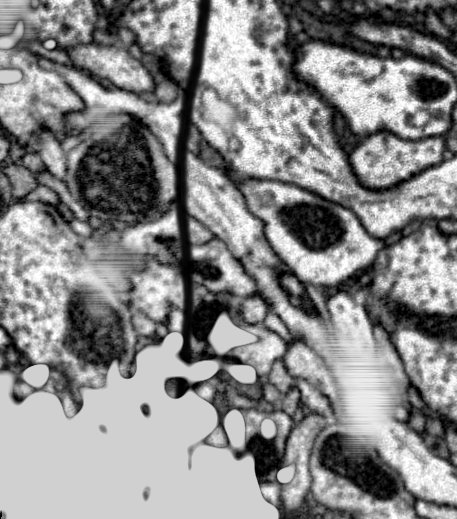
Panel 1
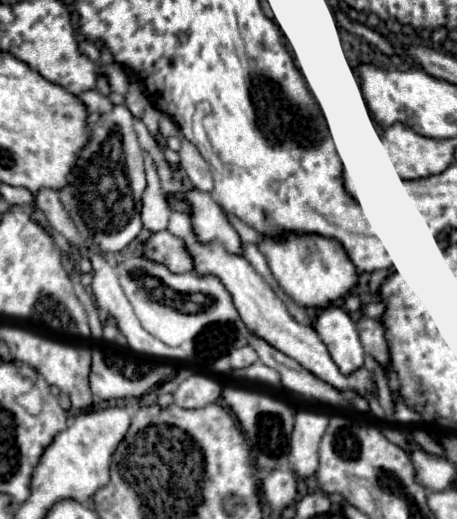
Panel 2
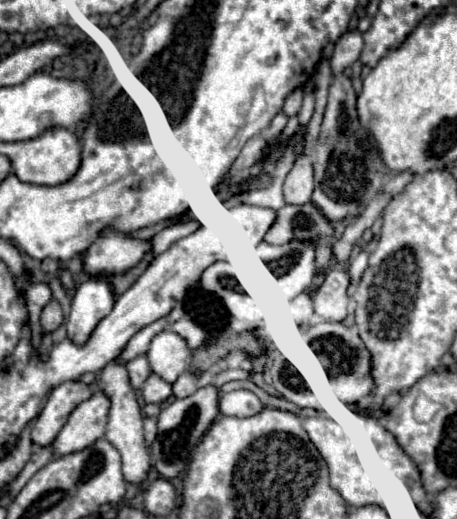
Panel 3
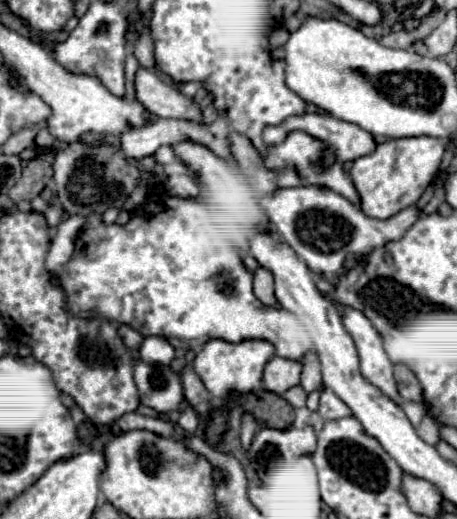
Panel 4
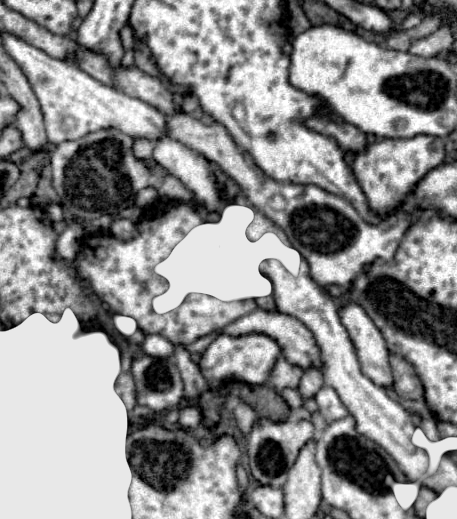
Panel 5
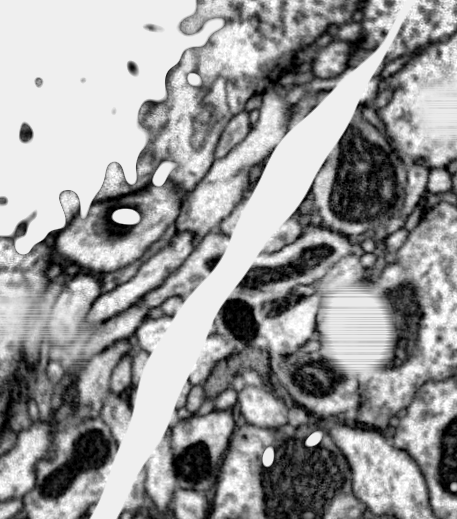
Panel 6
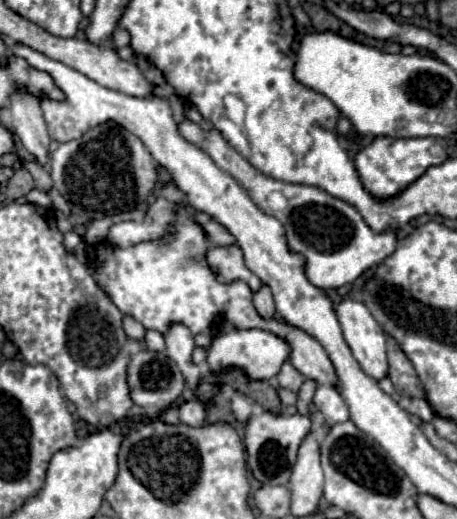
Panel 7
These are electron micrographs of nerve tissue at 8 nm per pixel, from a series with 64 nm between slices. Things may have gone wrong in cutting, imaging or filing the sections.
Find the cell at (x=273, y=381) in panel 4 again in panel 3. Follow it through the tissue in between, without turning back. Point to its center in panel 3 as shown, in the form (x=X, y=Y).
(x=156, y=391)

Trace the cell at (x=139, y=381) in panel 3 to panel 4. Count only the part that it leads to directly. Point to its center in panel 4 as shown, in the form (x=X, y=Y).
(x=331, y=408)

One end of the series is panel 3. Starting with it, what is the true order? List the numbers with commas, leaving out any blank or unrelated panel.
3, 2, 6, 1, 7, 5, 4

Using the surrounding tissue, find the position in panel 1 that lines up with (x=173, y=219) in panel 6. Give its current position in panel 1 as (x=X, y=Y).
(x=260, y=224)

